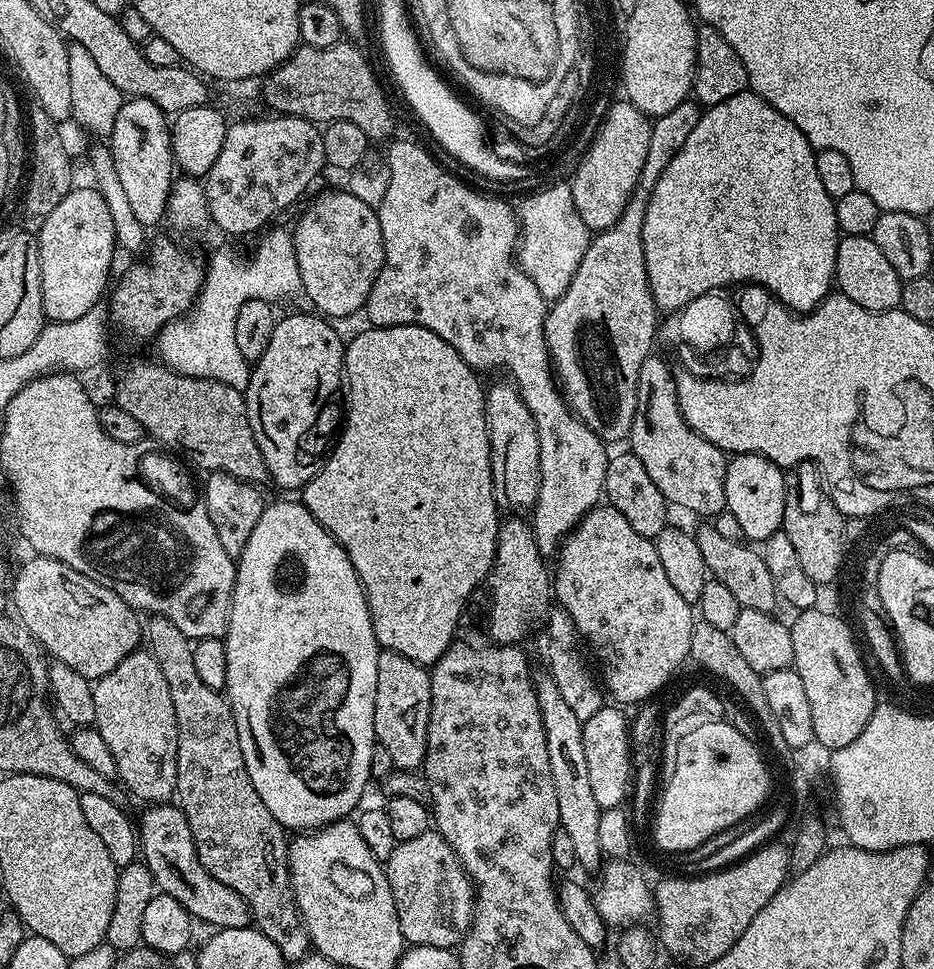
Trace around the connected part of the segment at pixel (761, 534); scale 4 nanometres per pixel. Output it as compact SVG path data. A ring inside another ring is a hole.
M758 454L733 455L726 470L726 511L738 518L738 526L749 541L763 542L770 534L781 531L784 523L785 469Z

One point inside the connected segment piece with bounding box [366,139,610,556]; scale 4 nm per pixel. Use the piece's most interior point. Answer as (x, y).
(448, 267)

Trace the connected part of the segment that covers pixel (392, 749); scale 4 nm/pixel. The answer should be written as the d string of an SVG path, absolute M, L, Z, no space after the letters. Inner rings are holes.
M381 651L378 658L378 690L374 694L374 734L376 743L386 746L393 765L400 770L416 770L423 765L428 745L428 723L430 722L430 682L432 673L425 665L404 658L397 652Z

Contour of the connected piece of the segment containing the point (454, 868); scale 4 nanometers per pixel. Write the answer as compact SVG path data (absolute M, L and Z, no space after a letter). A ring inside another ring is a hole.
M429 830L418 834L418 838L399 841L386 861L386 871L390 890L394 894L394 906L398 914L398 926L402 926L405 941L412 946L438 946L439 948L455 949L468 933L476 910L476 898L472 880L464 872L460 859L454 850L442 838L442 834Z

